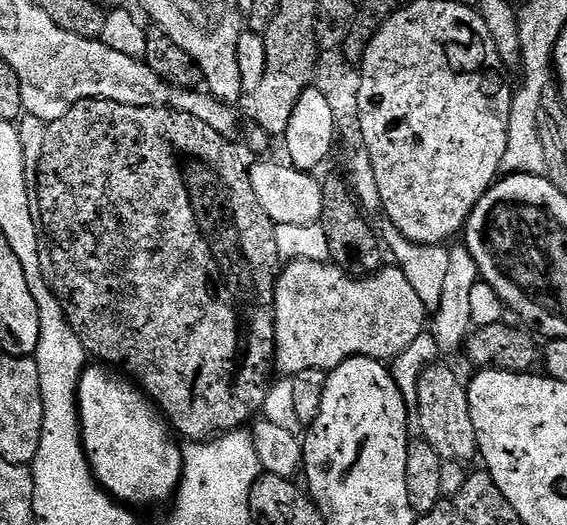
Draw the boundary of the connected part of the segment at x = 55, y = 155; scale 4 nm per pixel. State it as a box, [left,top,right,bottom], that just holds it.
[34,99,282,443]

